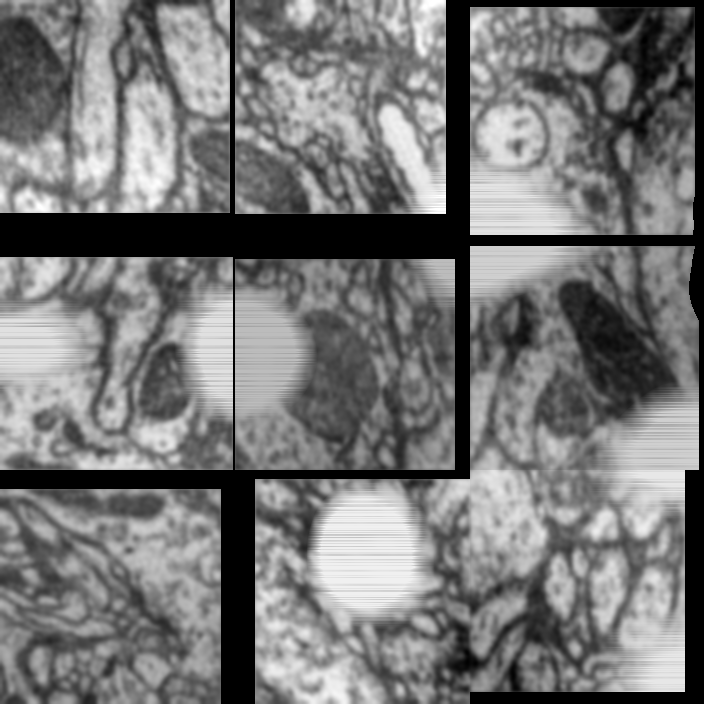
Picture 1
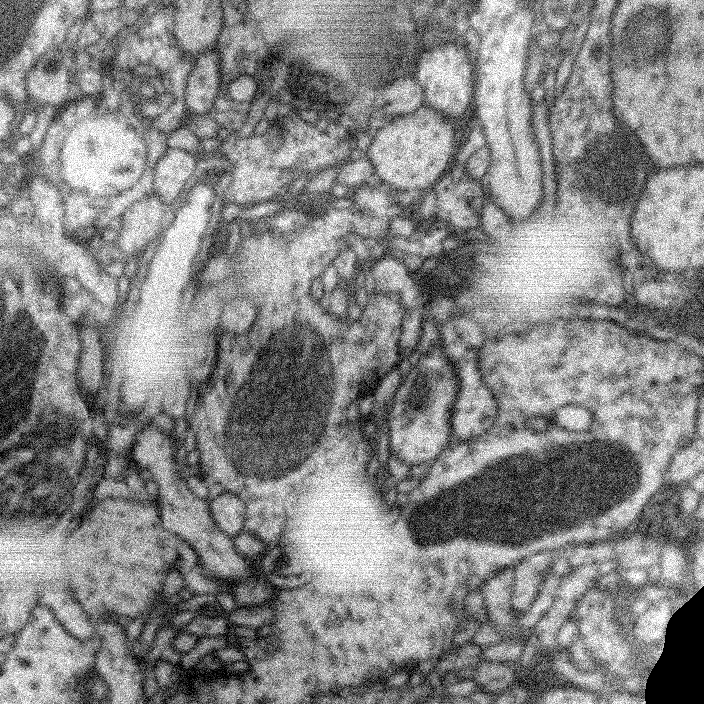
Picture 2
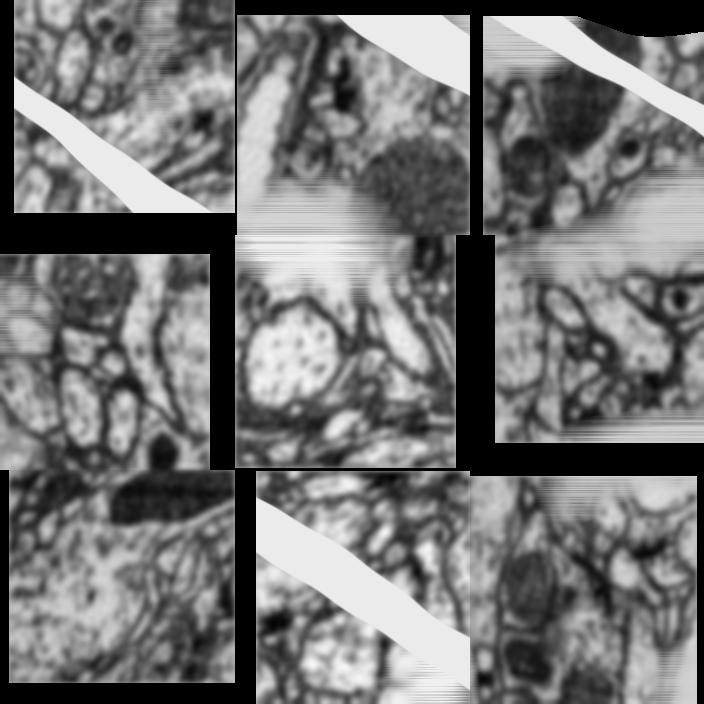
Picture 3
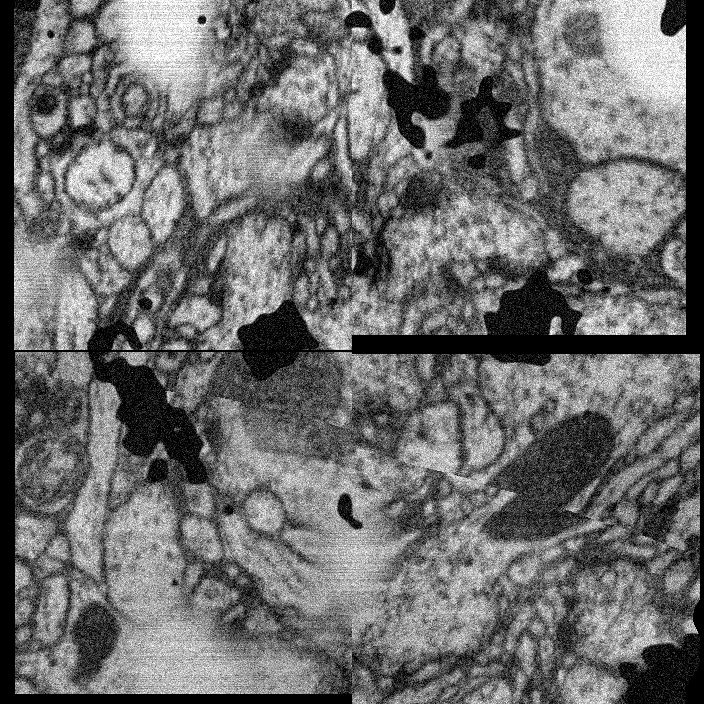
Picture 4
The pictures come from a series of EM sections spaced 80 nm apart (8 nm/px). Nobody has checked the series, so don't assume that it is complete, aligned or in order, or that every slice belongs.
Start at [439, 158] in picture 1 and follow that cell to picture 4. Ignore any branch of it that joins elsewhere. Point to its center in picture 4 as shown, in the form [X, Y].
[131, 243]

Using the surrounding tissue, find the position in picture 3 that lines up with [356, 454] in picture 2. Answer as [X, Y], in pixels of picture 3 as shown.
[260, 678]

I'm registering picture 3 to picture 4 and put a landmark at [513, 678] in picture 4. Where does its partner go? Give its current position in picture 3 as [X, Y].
[166, 665]

